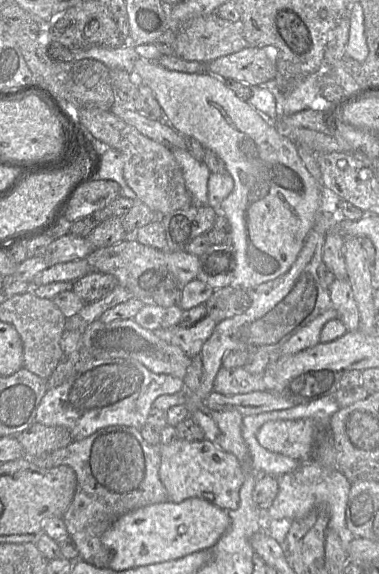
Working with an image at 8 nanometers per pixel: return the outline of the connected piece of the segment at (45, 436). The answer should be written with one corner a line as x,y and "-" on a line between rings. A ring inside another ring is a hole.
35,422
17,435
25,456
33,458
66,447
73,439
70,432
60,426
46,426

